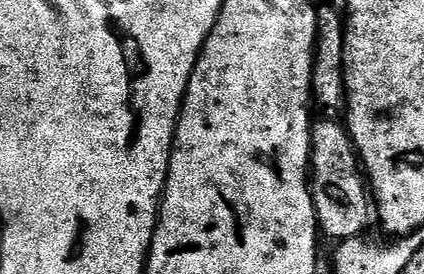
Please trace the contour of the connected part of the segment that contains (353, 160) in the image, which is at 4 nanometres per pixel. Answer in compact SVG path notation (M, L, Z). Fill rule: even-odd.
M338 119L315 120L310 130L310 163L312 192L318 228L334 243L362 237L365 229L375 224L376 206L363 170L358 151L343 122Z

